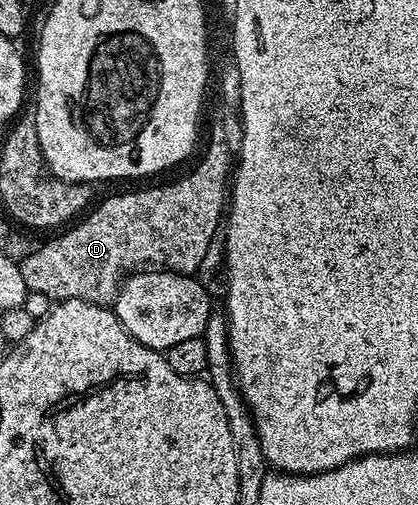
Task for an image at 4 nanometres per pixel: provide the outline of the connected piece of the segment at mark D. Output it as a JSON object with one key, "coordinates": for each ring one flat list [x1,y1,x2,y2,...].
{"coordinates":[[220,129,213,131,211,144,208,145,203,160,184,179,167,183,164,187,147,187,144,191,111,195,99,208,96,206,86,217,80,218,74,225,59,233,64,235,59,235,48,243,40,242,35,250,29,253,29,257,19,263,27,290,45,293,45,297,53,301,80,299,105,307,114,304,119,284,140,269,162,269,175,271,179,275,194,276,209,250,210,243,220,234,225,208,229,203,229,176,233,171,233,153,226,144,225,133]]}

